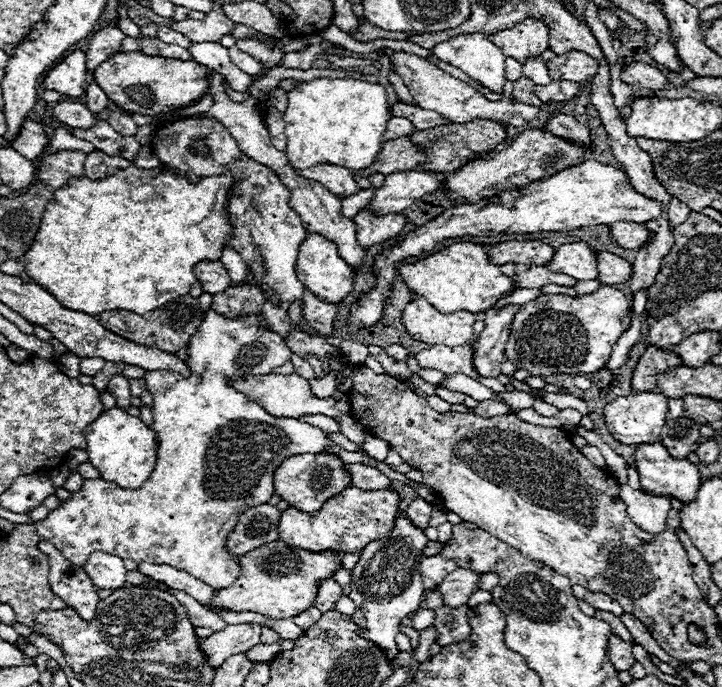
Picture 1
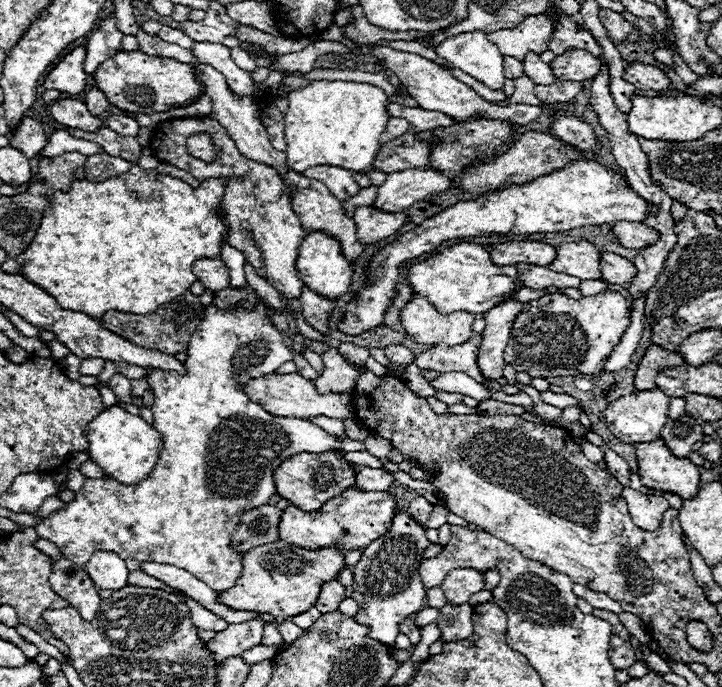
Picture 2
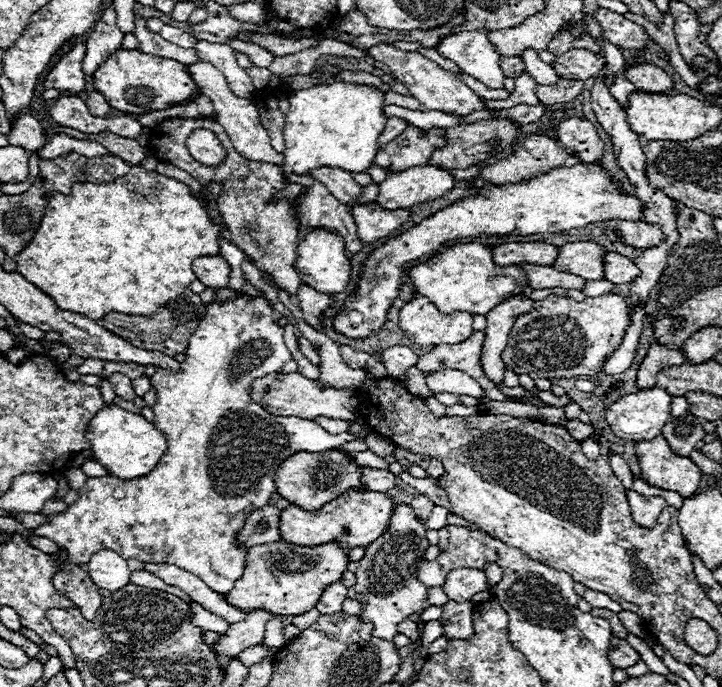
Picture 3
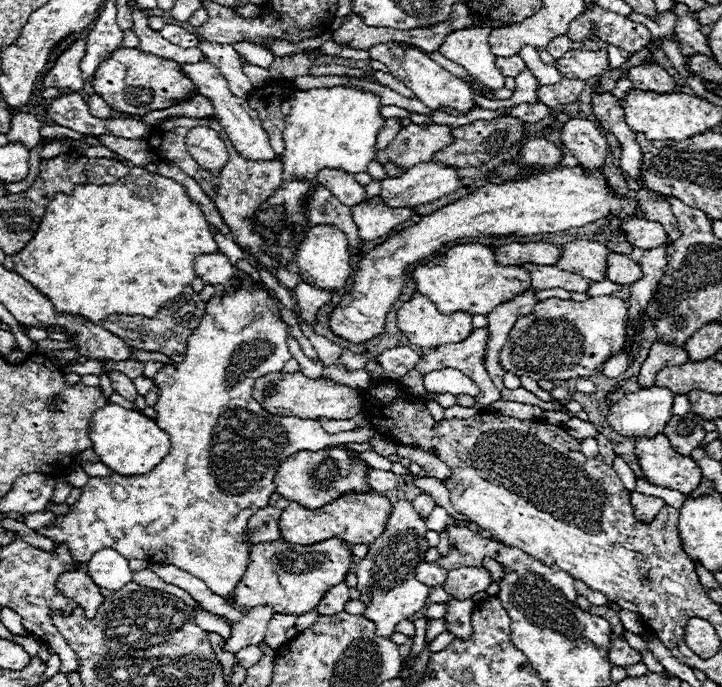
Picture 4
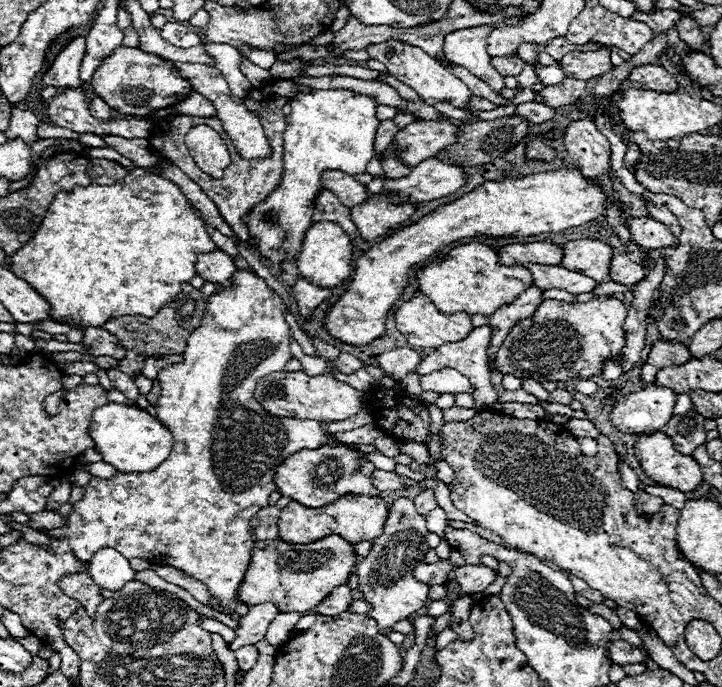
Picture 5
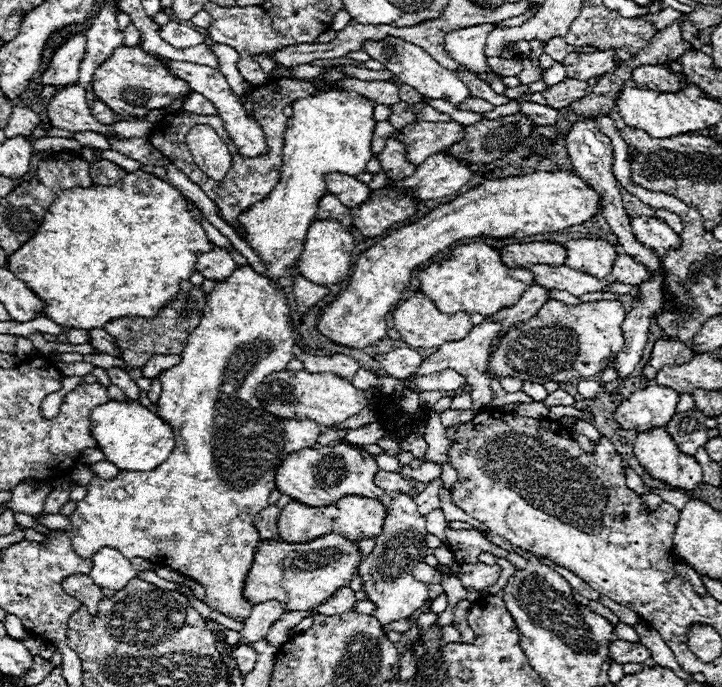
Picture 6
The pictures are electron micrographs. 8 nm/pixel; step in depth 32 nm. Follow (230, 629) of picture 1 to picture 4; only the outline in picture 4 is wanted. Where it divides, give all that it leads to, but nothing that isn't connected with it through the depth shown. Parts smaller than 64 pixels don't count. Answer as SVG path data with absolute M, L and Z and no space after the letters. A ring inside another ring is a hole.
M258 606L252 608L240 622L232 624L232 636L224 640L224 650L226 652L240 652L242 648L250 646L250 644L260 644L264 640L264 632L266 632L266 624L272 618L272 610L268 606Z

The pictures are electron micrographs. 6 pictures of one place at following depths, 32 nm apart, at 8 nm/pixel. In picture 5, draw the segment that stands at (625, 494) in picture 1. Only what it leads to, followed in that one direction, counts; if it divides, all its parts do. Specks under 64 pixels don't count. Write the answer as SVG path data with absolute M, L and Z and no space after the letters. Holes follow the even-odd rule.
M636 492L634 494L634 502L636 502L636 508L638 508L638 514L644 516L644 518L650 518L652 514L656 514L664 504L662 498L645 492Z

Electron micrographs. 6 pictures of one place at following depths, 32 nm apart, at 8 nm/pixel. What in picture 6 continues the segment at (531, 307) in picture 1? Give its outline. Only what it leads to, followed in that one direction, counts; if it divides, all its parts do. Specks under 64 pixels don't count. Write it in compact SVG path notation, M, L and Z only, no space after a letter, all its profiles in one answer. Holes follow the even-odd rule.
M548 300L548 302L538 310L538 314L536 314L534 318L524 320L524 322L518 322L516 326L512 326L512 328L506 332L506 338L502 338L500 348L494 350L492 356L490 356L490 360L488 360L488 372L490 372L490 376L500 376L500 378L504 378L504 376L514 376L514 378L518 378L518 380L522 380L522 382L524 382L524 380L532 380L532 382L538 382L538 384L546 384L546 382L572 382L572 380L596 376L596 374L600 374L600 372L612 362L612 348L614 348L614 354L618 354L618 352L622 350L622 346L624 346L624 332L622 332L622 328L620 328L622 322L624 322L624 316L626 316L626 310L624 310L622 302L618 302L618 300L582 302L582 304L578 304L578 306L570 306L570 304L564 304L564 302L560 302L560 300Z

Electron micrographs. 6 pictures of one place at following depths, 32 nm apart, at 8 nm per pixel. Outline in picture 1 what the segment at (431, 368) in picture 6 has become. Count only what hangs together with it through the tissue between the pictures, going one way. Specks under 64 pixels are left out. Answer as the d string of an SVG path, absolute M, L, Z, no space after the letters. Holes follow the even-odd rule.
M434 344L426 350L420 350L414 354L420 368L434 368L444 374L466 374L474 380L478 380L478 372L472 366L472 346L460 346L460 348L448 348L442 344ZM522 391L515 392L502 392L502 398L504 398L504 402L511 406L512 408L518 409L528 409L532 408L534 399L533 397Z

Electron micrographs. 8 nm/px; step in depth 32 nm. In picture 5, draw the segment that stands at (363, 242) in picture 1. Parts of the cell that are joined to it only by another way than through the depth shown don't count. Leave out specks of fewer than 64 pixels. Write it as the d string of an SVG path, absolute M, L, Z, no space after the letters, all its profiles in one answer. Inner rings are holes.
M382 194L370 196L366 202L352 208L352 220L362 240L374 240L384 236L384 230L408 220L414 214L414 206L390 206Z

